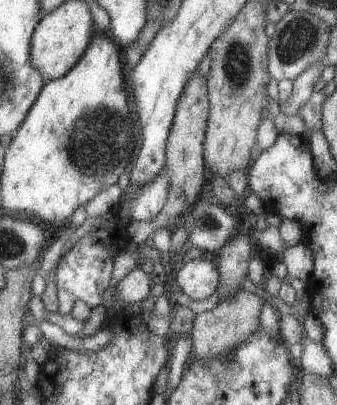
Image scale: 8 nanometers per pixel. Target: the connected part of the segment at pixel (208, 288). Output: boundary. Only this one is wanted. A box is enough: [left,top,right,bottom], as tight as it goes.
[176,258,220,301]

